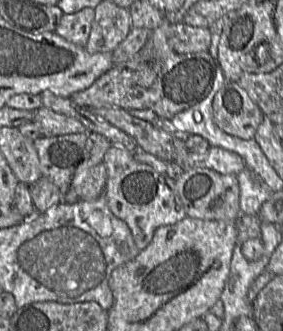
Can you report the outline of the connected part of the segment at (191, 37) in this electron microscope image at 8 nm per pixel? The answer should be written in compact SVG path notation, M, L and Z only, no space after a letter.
M173 22L168 44L177 54L207 51L211 44L211 29L190 26L184 22Z

